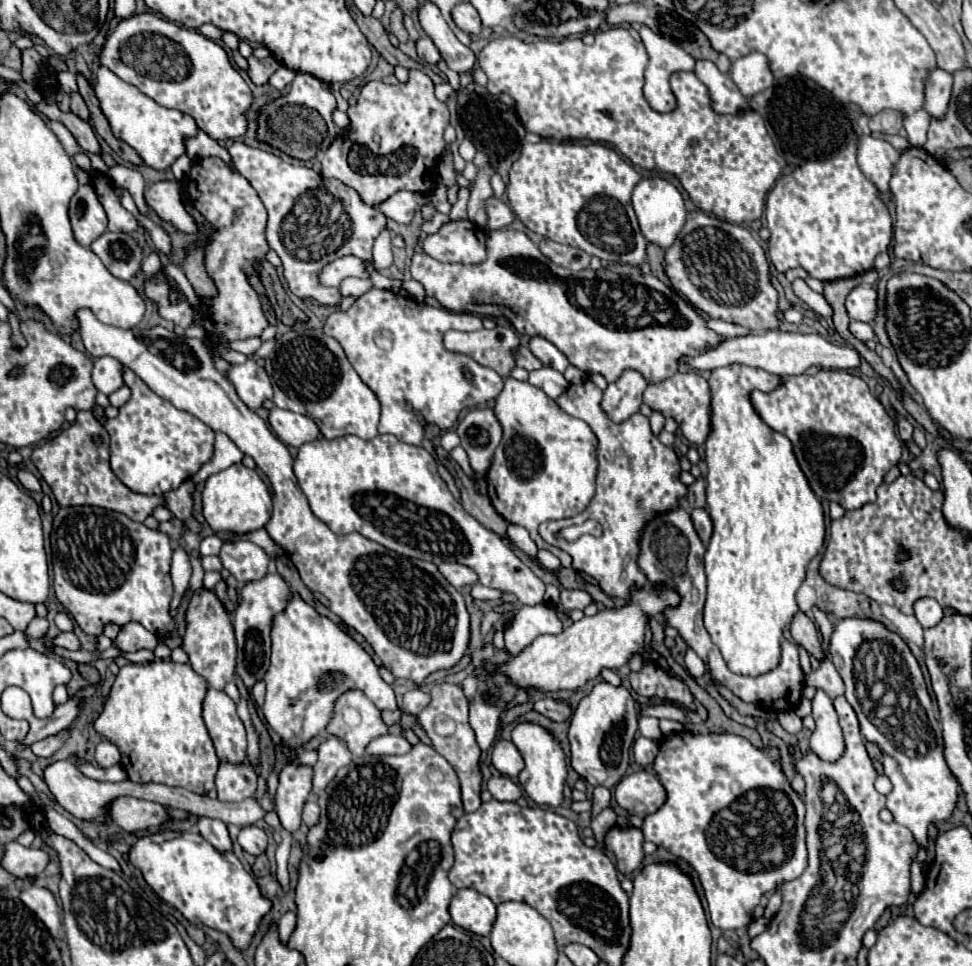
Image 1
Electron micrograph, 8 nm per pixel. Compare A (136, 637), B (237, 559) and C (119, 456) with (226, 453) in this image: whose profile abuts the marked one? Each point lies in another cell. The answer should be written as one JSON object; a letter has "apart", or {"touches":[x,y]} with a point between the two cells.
{"A":"apart","B":"apart","C":{"touches":[210,459]}}

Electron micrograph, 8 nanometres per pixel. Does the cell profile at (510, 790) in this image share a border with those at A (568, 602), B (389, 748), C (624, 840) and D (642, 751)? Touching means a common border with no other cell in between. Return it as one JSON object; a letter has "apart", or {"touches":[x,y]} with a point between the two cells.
{"A":"apart","B":"apart","C":"apart","D":"apart"}

